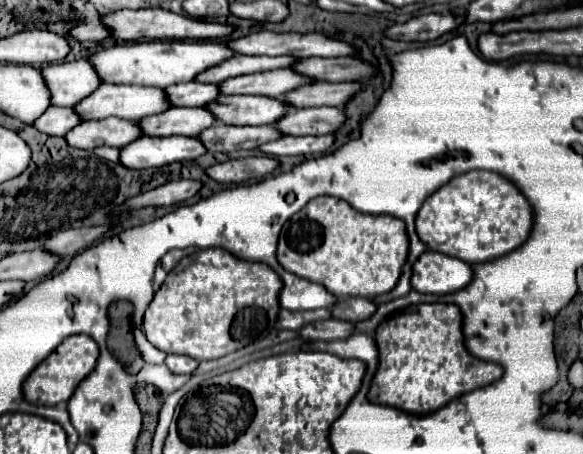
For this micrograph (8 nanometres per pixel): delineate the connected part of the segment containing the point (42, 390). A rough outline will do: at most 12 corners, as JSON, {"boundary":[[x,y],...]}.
{"boundary":[[65,338],[25,380],[25,400],[67,402],[93,372],[99,348]]}

